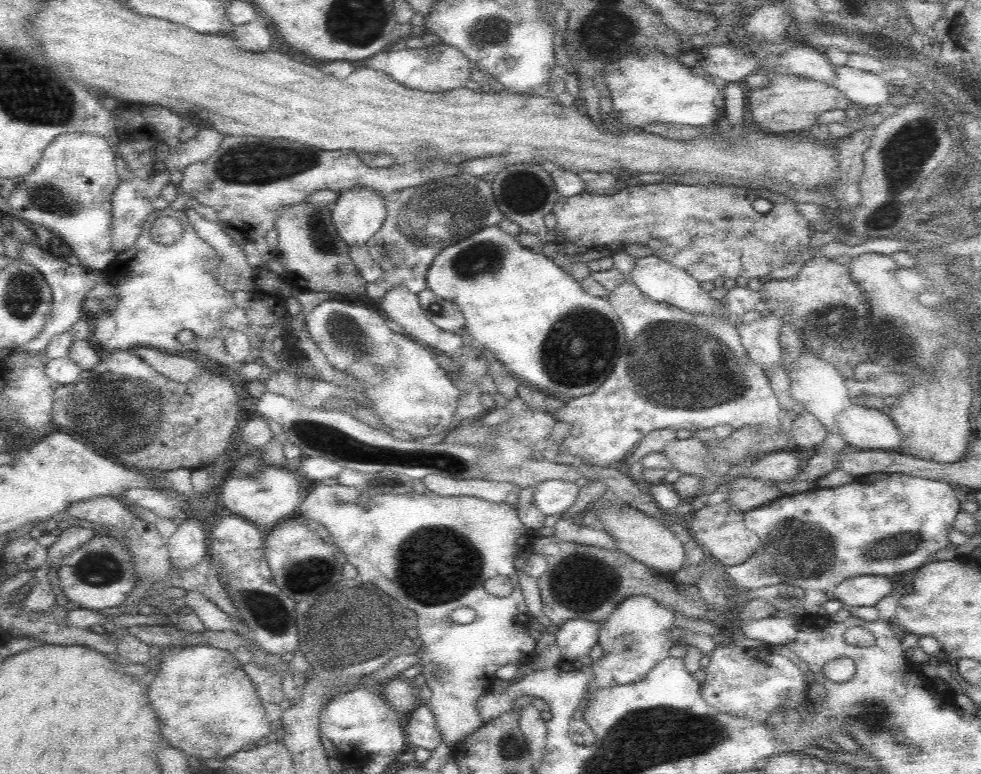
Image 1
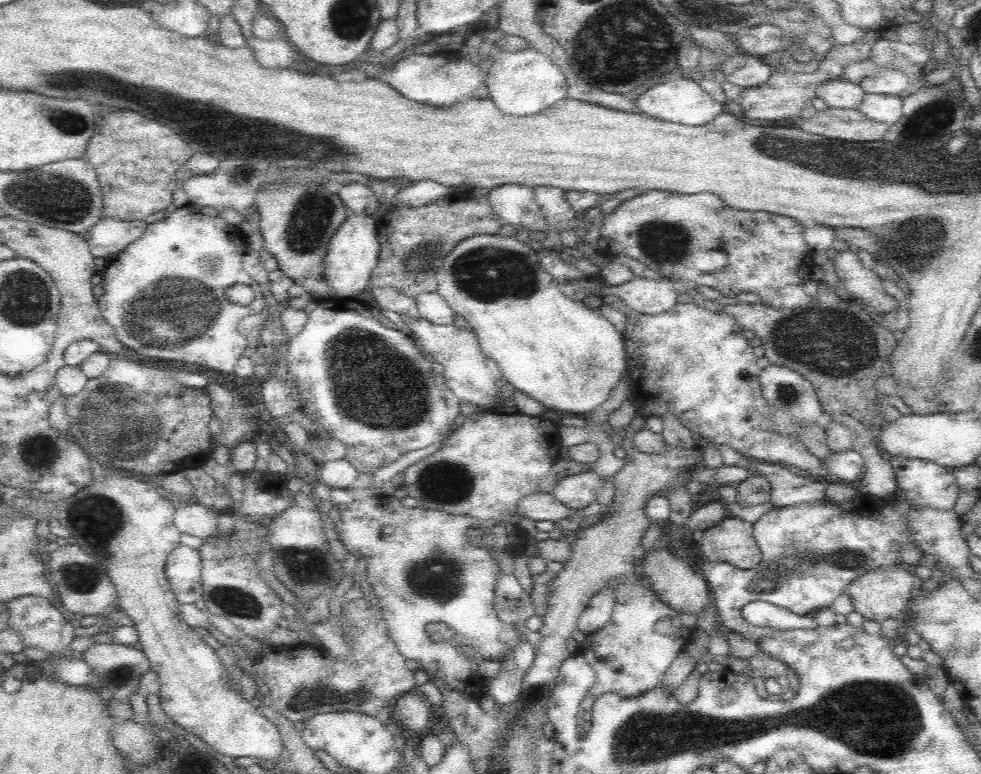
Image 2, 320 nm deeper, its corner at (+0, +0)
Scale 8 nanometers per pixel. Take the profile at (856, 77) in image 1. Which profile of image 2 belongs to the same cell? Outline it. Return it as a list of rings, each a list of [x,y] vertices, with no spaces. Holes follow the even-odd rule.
[[[865,93],[860,105],[860,112],[869,120],[894,124],[896,120],[902,118],[903,99],[902,95]]]

